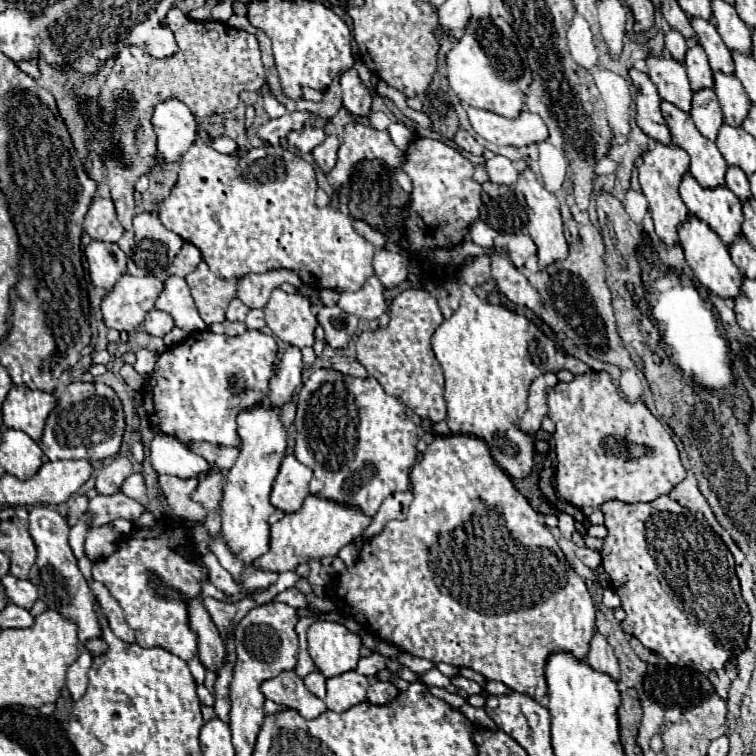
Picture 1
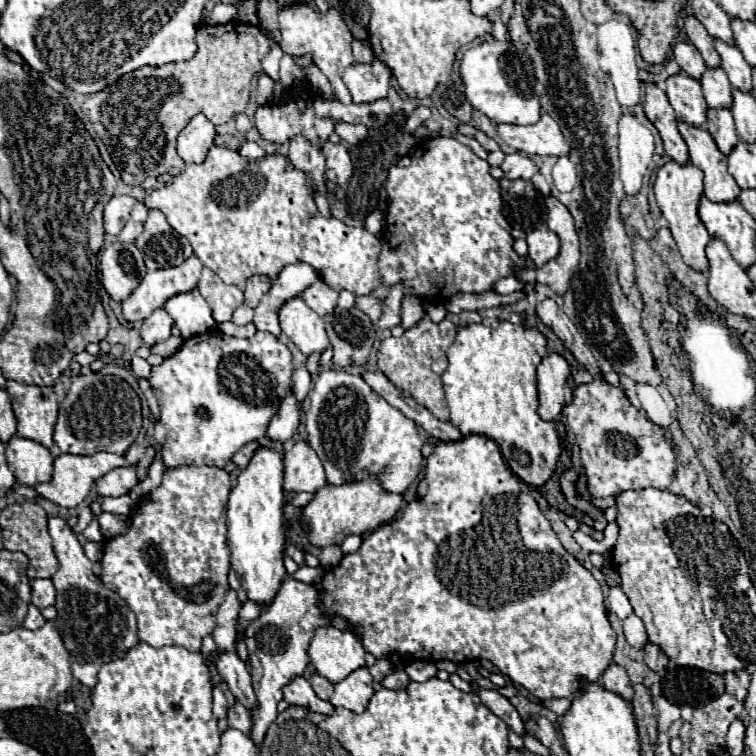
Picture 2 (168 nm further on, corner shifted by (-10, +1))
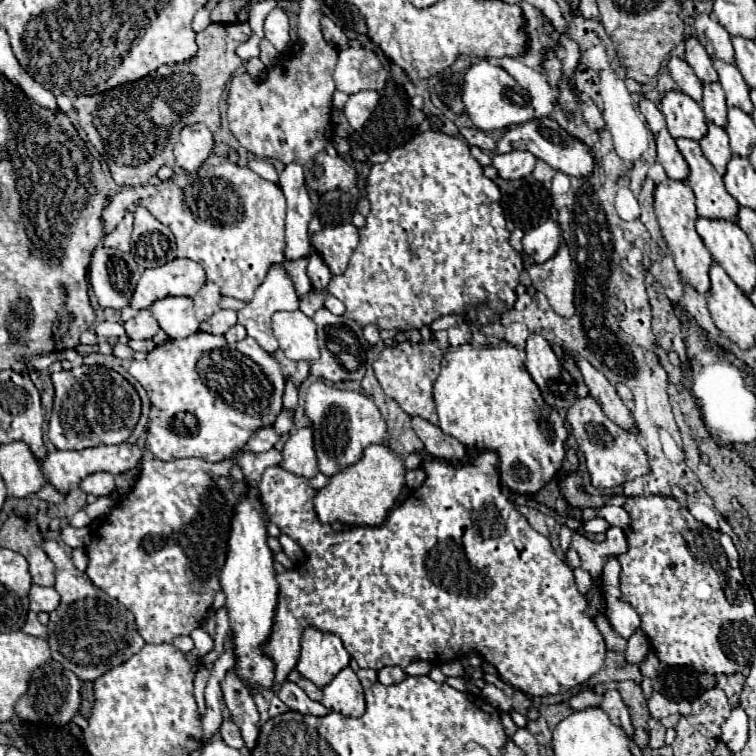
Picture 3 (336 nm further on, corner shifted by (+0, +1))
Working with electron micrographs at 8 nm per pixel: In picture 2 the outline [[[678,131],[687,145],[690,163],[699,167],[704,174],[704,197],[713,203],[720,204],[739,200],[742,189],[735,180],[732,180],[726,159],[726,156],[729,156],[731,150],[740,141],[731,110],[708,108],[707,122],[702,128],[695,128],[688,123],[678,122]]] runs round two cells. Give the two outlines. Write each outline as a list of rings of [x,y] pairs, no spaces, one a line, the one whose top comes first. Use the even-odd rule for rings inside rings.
[[[708,108],[707,122],[703,127],[715,141],[717,149],[725,156],[729,156],[740,141],[730,109]]]
[[[678,122],[678,131],[687,145],[690,163],[704,174],[704,197],[720,204],[739,200],[742,189],[732,180],[726,156],[717,149],[709,132],[683,122]]]

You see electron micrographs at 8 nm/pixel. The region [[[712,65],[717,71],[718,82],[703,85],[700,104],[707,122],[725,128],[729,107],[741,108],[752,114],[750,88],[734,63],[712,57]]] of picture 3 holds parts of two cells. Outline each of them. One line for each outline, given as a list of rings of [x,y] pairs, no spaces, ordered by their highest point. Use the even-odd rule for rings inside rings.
[[[712,57],[712,65],[717,71],[718,82],[725,93],[727,108],[737,107],[743,109],[745,113],[752,114],[750,88],[737,65],[727,63],[718,57]]]
[[[719,82],[703,85],[700,104],[707,122],[713,122],[715,125],[725,128],[728,108],[725,93]]]

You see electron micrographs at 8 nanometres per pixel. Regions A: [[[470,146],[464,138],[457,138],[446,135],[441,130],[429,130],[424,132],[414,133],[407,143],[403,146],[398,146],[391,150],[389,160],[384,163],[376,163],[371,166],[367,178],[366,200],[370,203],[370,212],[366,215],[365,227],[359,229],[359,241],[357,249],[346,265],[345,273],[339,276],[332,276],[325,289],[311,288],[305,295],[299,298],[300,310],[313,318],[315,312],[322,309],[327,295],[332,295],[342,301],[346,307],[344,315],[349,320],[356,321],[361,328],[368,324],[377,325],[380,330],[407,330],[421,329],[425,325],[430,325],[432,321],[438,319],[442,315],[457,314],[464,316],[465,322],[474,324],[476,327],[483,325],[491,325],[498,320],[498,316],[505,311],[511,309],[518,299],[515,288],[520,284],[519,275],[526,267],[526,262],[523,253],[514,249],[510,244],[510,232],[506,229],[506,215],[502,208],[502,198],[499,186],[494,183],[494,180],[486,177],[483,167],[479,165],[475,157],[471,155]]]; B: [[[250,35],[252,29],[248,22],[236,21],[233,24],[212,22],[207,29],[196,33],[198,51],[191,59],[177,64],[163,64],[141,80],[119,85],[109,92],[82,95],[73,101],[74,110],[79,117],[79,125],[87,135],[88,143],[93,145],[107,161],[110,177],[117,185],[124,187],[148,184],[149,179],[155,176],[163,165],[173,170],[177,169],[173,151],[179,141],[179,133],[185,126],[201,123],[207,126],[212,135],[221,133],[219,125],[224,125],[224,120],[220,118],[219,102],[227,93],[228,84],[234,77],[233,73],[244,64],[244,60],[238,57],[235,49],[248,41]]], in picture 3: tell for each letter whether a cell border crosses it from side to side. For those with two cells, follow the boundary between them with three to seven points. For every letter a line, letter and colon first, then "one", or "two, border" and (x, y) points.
A: one
B: one

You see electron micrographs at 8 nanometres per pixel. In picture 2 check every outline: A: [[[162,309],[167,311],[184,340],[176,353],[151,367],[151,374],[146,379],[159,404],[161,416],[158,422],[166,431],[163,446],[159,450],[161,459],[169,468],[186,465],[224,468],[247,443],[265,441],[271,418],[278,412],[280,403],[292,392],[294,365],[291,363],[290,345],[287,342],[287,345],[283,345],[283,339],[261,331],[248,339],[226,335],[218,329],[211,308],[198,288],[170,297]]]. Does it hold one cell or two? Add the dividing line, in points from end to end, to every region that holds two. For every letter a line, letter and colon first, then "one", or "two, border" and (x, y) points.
A: two, border (217, 328), (194, 334), (184, 340)

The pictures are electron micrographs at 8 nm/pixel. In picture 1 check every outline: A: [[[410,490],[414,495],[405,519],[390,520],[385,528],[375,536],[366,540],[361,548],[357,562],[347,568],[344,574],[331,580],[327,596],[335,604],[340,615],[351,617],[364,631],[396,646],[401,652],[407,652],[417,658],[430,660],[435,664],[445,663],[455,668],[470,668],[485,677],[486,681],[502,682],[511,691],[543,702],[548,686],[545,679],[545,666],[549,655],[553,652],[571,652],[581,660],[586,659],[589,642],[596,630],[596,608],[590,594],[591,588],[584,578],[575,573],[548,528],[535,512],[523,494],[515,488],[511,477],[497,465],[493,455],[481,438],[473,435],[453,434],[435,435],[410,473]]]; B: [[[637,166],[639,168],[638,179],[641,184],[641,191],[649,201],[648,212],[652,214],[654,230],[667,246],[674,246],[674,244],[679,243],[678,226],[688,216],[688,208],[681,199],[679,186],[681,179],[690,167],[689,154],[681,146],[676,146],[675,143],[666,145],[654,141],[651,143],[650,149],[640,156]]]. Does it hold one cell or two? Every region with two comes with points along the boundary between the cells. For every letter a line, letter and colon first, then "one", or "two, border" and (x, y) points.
A: one
B: one

